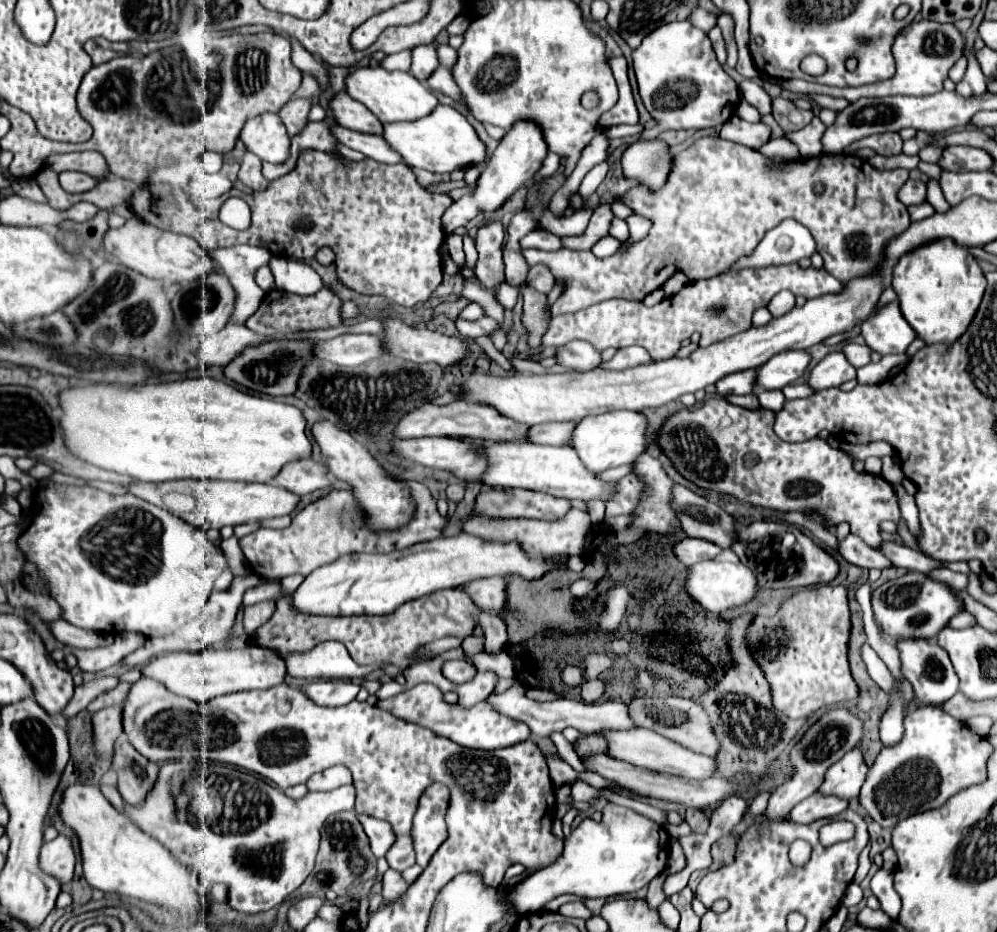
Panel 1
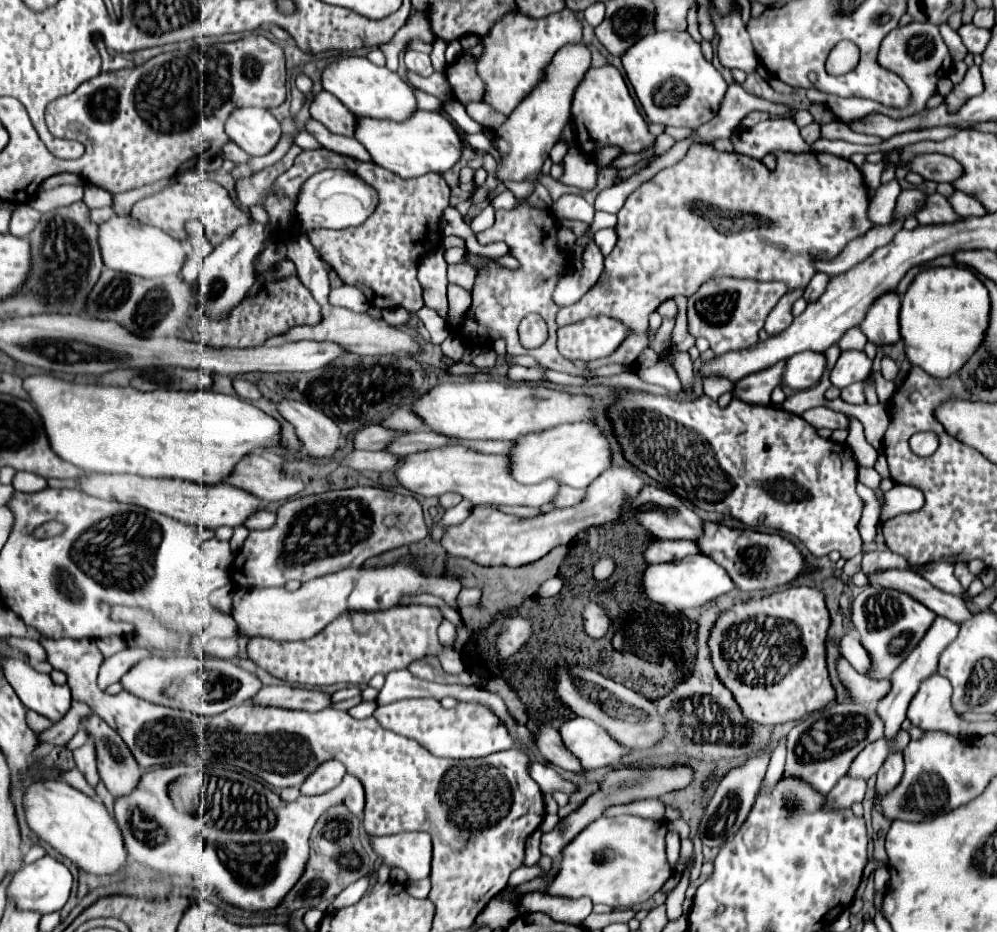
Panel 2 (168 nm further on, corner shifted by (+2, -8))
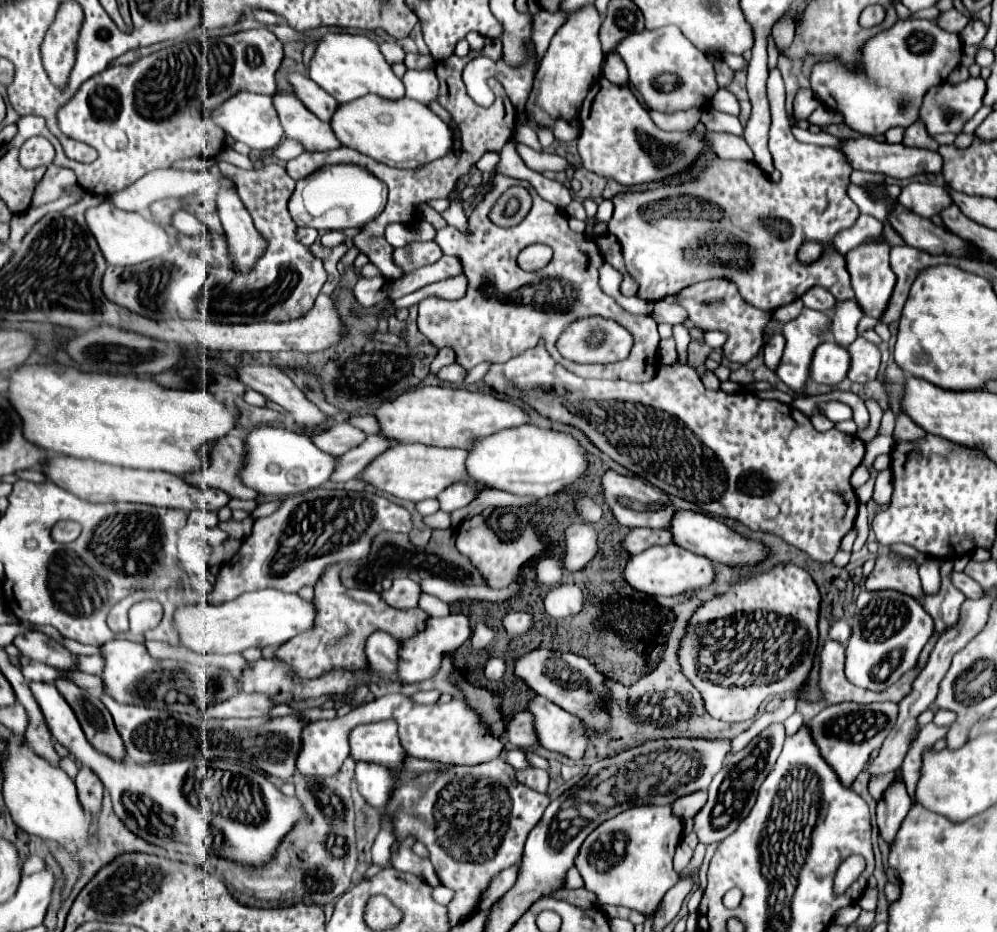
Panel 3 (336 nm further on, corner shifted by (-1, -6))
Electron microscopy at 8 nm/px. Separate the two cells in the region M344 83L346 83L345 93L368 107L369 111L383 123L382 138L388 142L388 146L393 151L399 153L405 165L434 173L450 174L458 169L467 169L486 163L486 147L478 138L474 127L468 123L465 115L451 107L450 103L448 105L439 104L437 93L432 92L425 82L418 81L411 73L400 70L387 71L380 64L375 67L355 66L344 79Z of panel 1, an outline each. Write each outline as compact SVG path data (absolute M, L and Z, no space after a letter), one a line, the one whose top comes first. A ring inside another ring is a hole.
M355 66L346 79L346 92L352 99L368 107L369 111L381 123L417 121L430 114L439 105L437 93L432 92L425 82L418 81L416 77L406 71L387 71L378 66Z
M451 104L437 105L430 114L417 121L382 124L381 134L388 146L399 153L405 165L439 174L486 163L486 147L464 114Z

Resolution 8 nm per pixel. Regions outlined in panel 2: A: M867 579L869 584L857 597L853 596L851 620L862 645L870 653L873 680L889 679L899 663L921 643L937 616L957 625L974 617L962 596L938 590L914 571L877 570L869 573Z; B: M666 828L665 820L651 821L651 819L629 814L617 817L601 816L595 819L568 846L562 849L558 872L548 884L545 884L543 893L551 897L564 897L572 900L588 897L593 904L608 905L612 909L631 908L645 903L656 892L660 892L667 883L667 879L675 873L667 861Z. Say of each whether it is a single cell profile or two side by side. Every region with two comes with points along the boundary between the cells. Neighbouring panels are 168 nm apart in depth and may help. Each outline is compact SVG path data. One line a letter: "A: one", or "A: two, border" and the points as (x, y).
A: two, border (869, 584), (872, 583), (886, 588), (905, 591), (930, 608), (936, 616)
B: one

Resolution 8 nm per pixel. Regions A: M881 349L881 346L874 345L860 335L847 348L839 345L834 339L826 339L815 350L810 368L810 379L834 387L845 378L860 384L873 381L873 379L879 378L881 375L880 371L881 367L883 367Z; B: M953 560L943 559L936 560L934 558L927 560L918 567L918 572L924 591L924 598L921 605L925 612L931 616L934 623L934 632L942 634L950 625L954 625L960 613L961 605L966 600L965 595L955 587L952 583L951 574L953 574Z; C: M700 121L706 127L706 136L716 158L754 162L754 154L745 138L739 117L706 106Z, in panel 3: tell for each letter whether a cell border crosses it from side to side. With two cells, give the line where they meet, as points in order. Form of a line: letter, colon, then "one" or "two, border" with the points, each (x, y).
A: two, border (845, 348), (848, 350), (850, 357), (850, 364), (846, 373), (847, 377)
B: two, border (939, 561), (939, 589), (934, 594), (924, 596)
C: two, border (706, 132), (723, 131), (742, 136)

